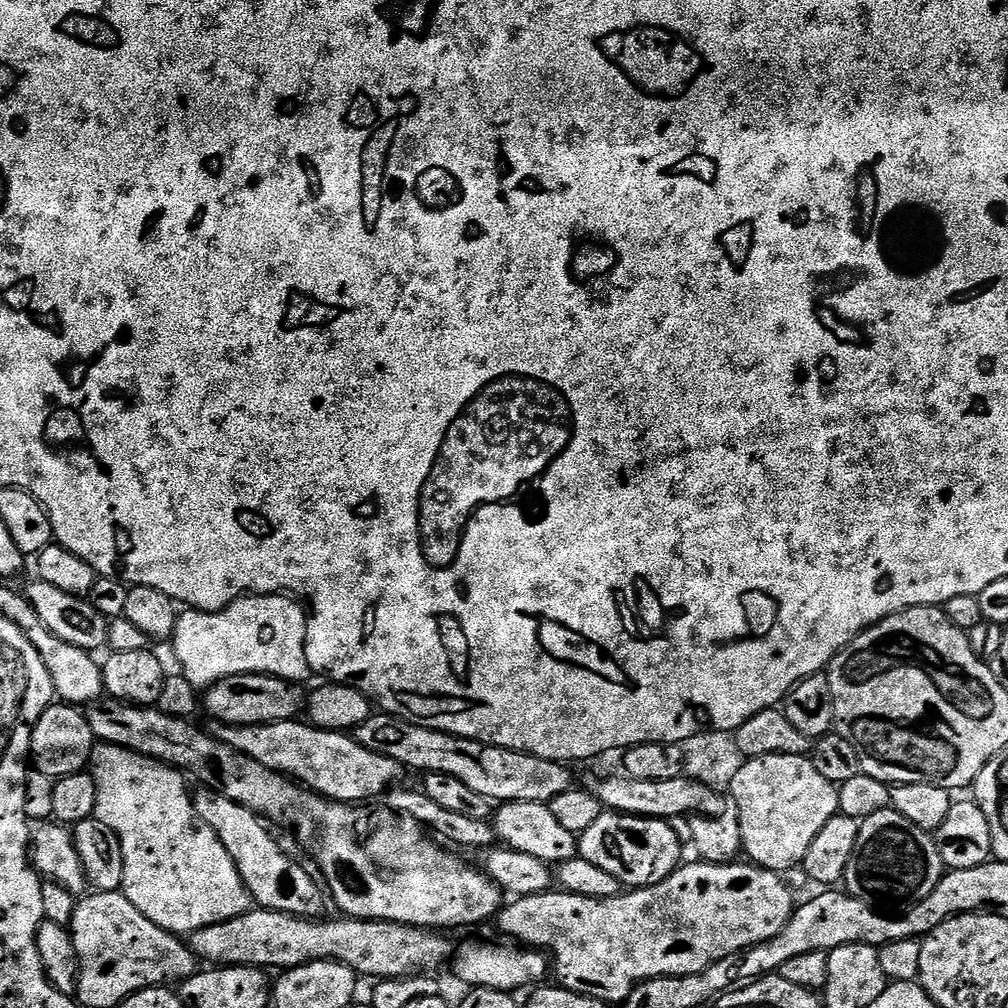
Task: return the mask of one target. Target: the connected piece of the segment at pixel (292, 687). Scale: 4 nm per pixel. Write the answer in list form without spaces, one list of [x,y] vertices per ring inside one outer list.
[[[261,672],[227,676],[203,693],[202,708],[213,716],[213,721],[221,724],[269,724],[295,720],[306,704],[306,692],[300,688],[303,687],[299,683],[264,676]]]

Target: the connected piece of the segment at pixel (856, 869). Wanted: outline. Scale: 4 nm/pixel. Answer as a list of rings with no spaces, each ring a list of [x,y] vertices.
[[[889,806],[878,810],[878,814],[870,814],[870,818],[860,821],[858,842],[854,842],[854,854],[850,854],[850,862],[846,866],[846,874],[842,881],[848,895],[862,902],[875,906],[880,910],[904,910],[926,898],[934,886],[938,886],[940,877],[946,869],[938,854],[935,839],[929,833],[923,832],[910,818],[902,818],[896,809]]]

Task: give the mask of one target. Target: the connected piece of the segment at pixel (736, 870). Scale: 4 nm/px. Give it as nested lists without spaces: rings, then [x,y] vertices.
[[[751,862],[710,864],[685,863],[662,882],[649,888],[621,891],[614,898],[582,898],[563,890],[537,896],[521,896],[505,903],[495,917],[501,937],[550,954],[559,987],[574,994],[603,1000],[605,1005],[623,1005],[639,984],[663,976],[699,976],[702,970],[727,956],[774,938],[792,916],[792,892],[781,877]]]

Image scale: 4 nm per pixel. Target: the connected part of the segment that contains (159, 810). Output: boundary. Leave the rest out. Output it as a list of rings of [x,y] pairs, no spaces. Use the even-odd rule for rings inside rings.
[[[97,743],[92,750],[90,771],[98,786],[95,819],[110,826],[122,846],[123,894],[142,910],[142,914],[146,914],[146,918],[150,918],[150,922],[165,932],[191,934],[249,911],[248,887],[238,874],[238,866],[234,866],[218,834],[202,822],[196,812],[193,793],[188,793],[189,781],[177,769],[125,748]]]

